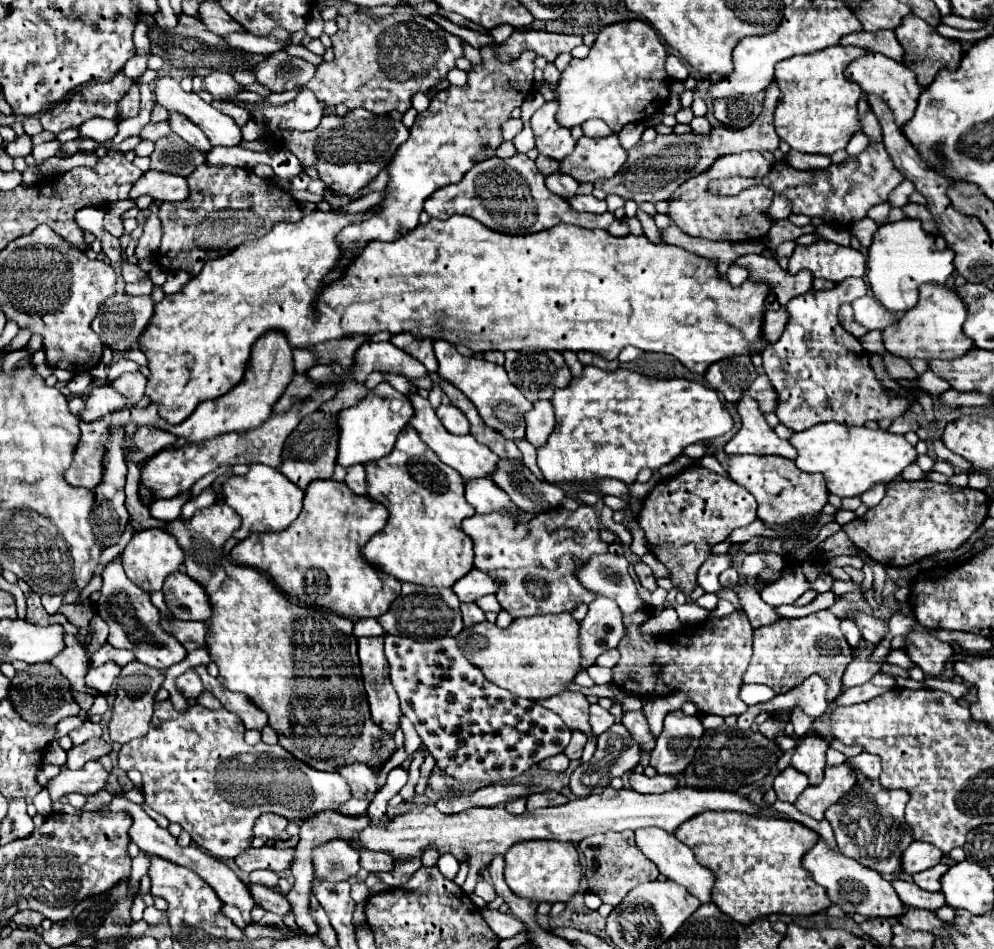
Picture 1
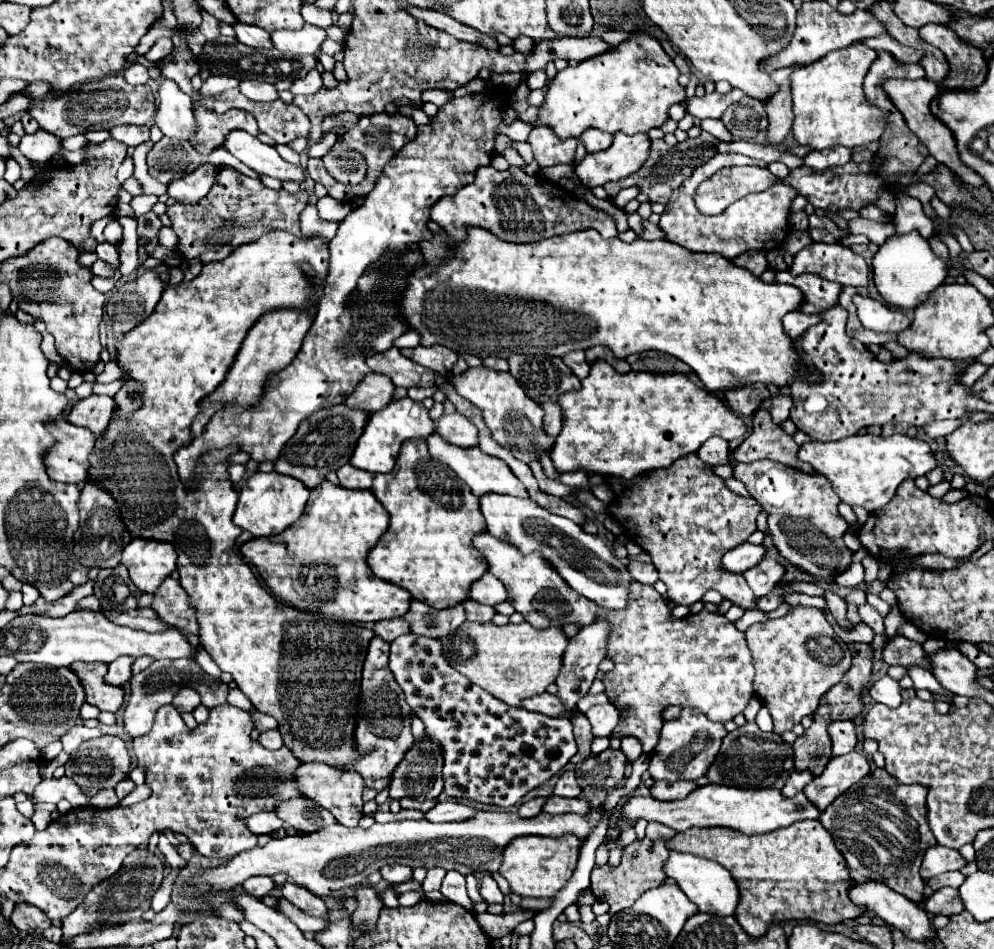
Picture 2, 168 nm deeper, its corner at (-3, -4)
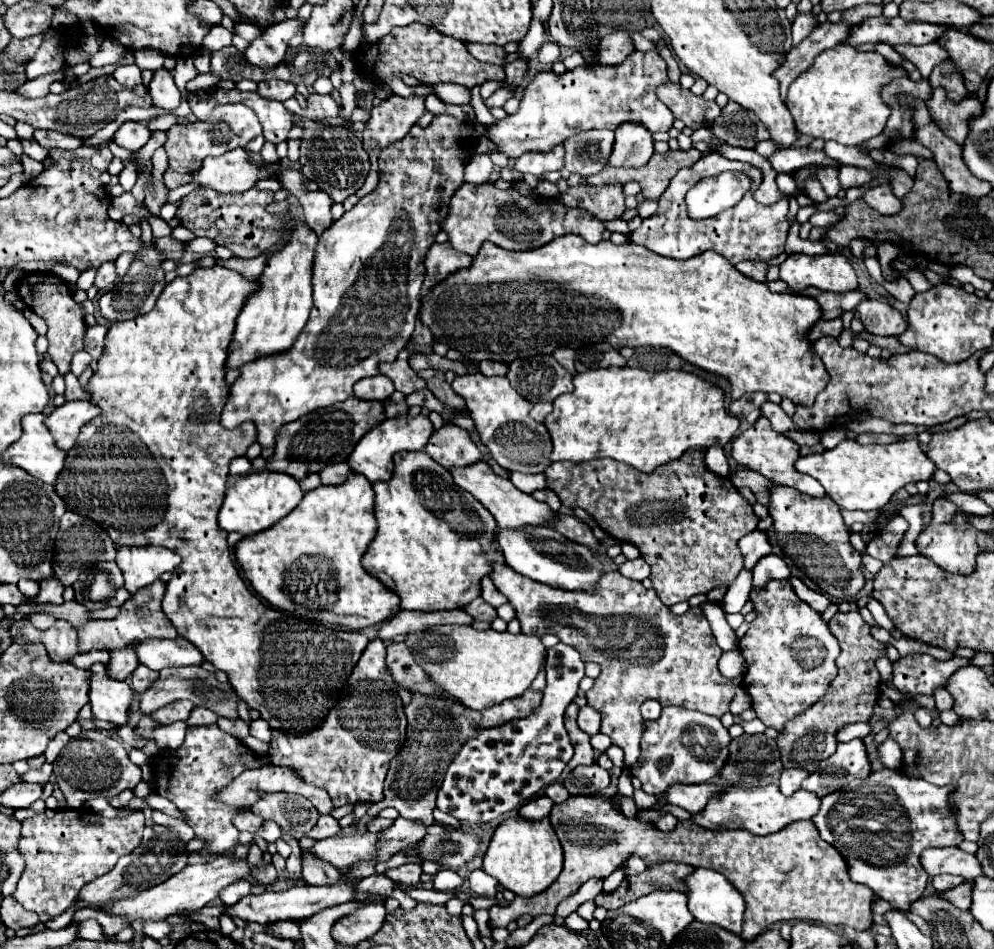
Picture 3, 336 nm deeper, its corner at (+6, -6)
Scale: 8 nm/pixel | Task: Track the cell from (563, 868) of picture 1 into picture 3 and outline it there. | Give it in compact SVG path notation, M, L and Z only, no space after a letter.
M521 817L505 819L493 833L483 857L483 871L493 875L505 889L521 897L533 897L545 891L563 869L563 849L549 823L549 817L527 821Z

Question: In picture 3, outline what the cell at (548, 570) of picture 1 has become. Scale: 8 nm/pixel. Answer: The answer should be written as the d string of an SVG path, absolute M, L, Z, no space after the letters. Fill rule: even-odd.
M493 565L491 577L517 609L517 619L525 635L543 637L553 633L561 643L577 649L583 661L595 661L603 669L613 661L613 681L607 683L599 677L593 691L587 693L587 703L601 713L601 733L609 735L613 745L623 749L627 767L639 757L643 733L639 707L643 701L657 699L661 705L695 709L713 717L723 717L729 711L739 681L719 673L717 661L723 651L715 643L701 607L691 607L685 615L673 615L661 603L655 589L645 589L641 582L623 577L619 571L605 573L593 593L565 593L527 579L507 565ZM611 683L613 687L605 687Z

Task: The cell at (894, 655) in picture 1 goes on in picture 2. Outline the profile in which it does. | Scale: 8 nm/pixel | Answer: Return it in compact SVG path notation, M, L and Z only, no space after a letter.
M914 665L914 667L908 667L908 675L912 677L916 689L928 689L928 691L934 693L934 695L944 695L944 697L950 697L950 699L952 699L952 693L946 691L946 689L934 679L934 675L930 675L928 669Z

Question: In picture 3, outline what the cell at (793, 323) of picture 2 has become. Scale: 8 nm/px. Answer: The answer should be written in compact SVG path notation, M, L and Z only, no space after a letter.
M819 321L811 331L809 331L809 341L817 341L821 337L839 337L843 331L841 321Z

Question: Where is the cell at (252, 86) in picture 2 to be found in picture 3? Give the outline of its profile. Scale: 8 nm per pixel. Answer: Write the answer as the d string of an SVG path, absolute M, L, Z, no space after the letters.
M269 79L269 81L261 81L259 83L259 91L261 97L267 99L277 99L277 101L285 101L289 97L295 97L297 87L293 83L287 81L279 81L279 79Z

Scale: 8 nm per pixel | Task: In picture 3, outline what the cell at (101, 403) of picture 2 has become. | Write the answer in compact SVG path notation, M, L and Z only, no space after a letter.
M67 401L61 407L55 407L53 413L45 419L55 443L59 449L69 451L79 435L79 429L97 417L101 409L91 401Z

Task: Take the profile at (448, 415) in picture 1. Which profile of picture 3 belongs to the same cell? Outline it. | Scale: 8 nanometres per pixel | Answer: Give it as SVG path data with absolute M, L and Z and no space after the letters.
M445 425L433 433L425 453L445 469L469 467L481 461L481 451L471 441L469 433L457 425Z

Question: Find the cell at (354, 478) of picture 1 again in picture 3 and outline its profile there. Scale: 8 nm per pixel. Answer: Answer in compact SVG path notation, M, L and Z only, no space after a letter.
M337 463L337 465L327 465L325 469L321 469L319 477L321 477L323 485L339 485L347 479L349 471L351 469L349 469L347 463Z

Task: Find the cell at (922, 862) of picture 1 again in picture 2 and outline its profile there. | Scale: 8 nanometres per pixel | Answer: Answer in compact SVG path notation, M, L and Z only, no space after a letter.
M934 845L924 853L922 859L922 867L920 867L920 875L922 879L932 879L936 875L942 875L946 871L954 871L954 869L962 869L966 863L960 857L958 851L942 847L942 845Z

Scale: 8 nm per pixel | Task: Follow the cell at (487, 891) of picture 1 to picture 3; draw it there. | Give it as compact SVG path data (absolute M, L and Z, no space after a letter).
M477 869L471 873L469 877L469 885L471 885L471 891L479 897L495 897L497 891L499 891L499 881L493 879L491 875L487 875L485 871Z

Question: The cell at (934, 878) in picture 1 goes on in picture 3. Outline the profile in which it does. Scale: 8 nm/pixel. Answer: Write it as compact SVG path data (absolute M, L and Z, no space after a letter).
M937 875L937 877L933 877L933 887L935 887L937 891L949 891L949 889L961 885L963 881L965 881L965 879L953 877L953 875Z

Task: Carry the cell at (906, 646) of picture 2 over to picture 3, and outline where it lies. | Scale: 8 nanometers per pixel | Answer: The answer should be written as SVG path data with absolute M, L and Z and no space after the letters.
M911 655L899 659L893 667L893 687L903 695L909 695L909 699L919 693L933 695L935 689L947 687L949 677L965 665L971 665L971 661L959 657L937 661L931 655Z

